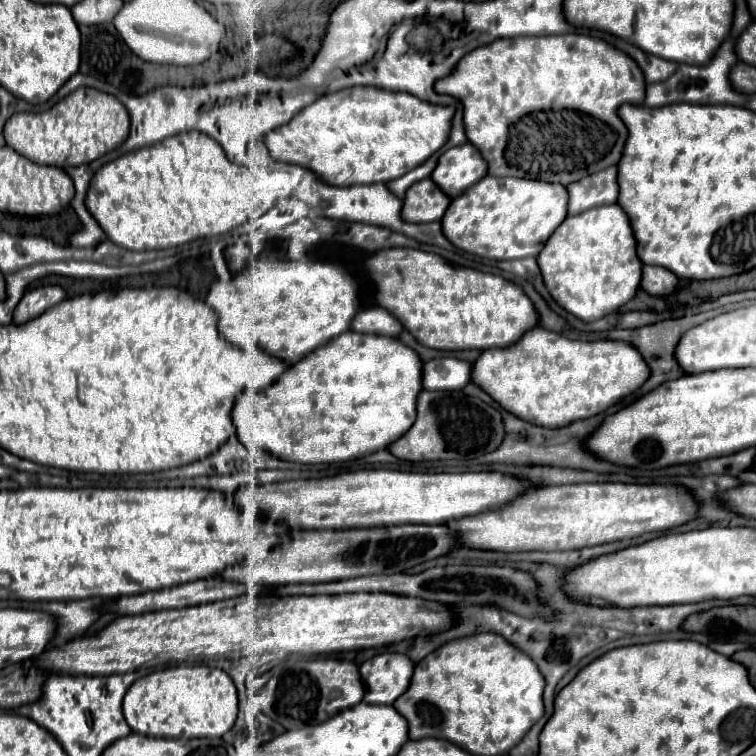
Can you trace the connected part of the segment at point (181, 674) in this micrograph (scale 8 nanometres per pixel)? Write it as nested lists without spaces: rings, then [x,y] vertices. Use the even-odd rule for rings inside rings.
[[[175,665],[137,679],[125,699],[123,713],[131,731],[151,737],[223,737],[237,719],[237,689],[221,669]]]

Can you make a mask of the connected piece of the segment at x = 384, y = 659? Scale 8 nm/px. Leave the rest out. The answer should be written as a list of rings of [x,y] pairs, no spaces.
[[[381,653],[361,665],[361,679],[367,687],[365,703],[391,705],[405,693],[413,677],[413,663],[401,653]]]

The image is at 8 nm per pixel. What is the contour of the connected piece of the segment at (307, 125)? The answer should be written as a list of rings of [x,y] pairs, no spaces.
[[[349,87],[323,95],[287,125],[273,129],[265,145],[273,159],[311,169],[329,185],[387,183],[403,177],[441,149],[451,133],[455,107],[433,105],[405,91]]]

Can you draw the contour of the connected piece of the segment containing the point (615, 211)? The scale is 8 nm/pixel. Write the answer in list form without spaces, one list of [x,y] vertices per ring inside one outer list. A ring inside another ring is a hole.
[[[617,203],[567,217],[537,255],[537,263],[553,299],[583,321],[597,321],[631,301],[643,273],[629,217]]]

